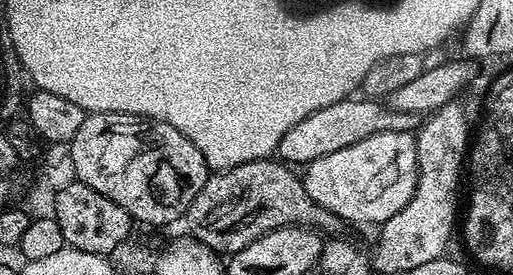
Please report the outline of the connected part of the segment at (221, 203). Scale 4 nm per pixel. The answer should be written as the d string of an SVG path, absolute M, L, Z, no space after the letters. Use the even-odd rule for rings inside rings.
M277 159L230 165L214 172L203 191L199 191L189 204L188 232L218 255L243 251L243 247L255 243L255 239L288 225L312 229L322 235L340 234L343 228L341 218L327 207L319 207L319 203L305 193L304 180L292 172L296 173Z

